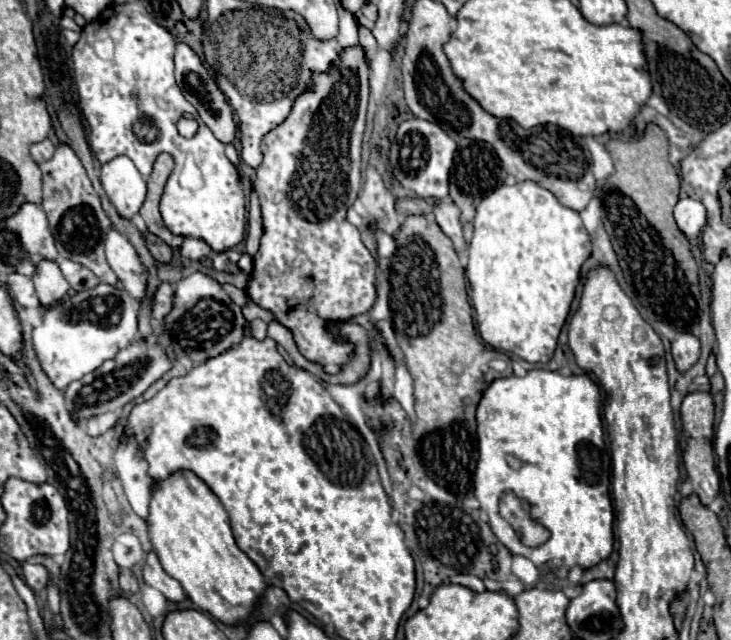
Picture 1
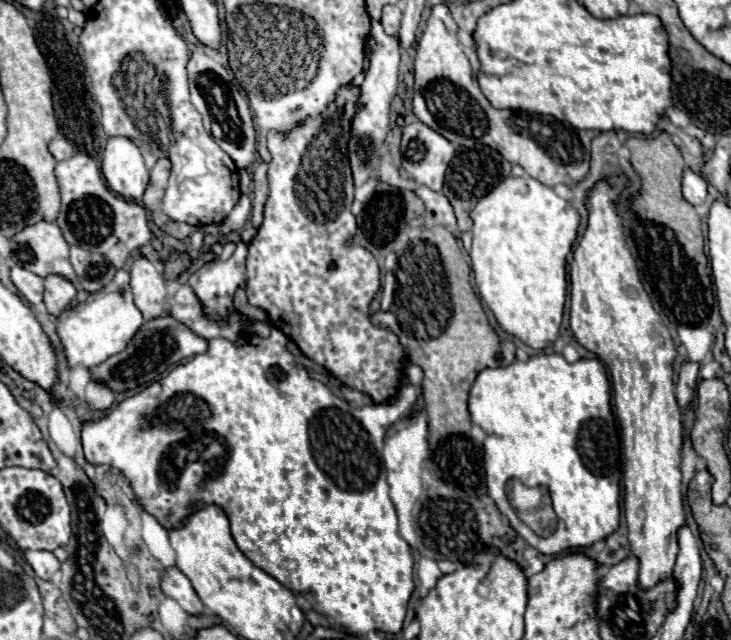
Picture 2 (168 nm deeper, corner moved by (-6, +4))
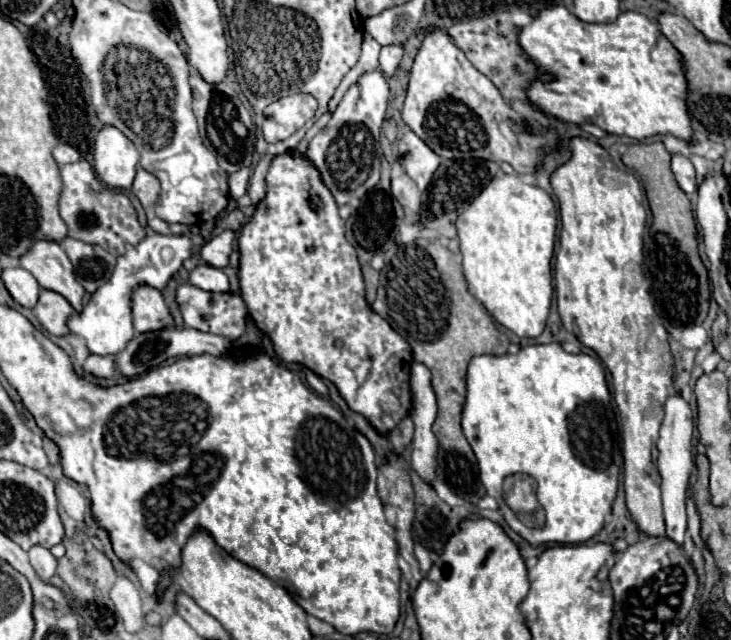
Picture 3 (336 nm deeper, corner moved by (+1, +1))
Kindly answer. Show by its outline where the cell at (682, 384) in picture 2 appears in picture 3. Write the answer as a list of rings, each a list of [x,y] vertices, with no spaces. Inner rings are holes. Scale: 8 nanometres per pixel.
[[[673,392],[665,402],[665,418],[661,424],[661,436],[657,442],[659,448],[659,472],[661,472],[661,494],[663,494],[663,514],[665,514],[665,526],[667,526],[667,538],[675,544],[683,546],[685,530],[687,530],[687,514],[685,514],[685,492],[689,484],[689,474],[693,468],[693,452],[691,452],[691,440],[693,440],[693,414],[687,404],[687,400]]]

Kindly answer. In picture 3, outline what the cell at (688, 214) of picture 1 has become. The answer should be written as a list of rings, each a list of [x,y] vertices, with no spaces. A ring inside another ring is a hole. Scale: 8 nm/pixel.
[[[673,156],[671,160],[671,170],[675,174],[675,180],[679,188],[685,194],[695,194],[697,192],[697,182],[695,182],[695,168],[685,156]]]

